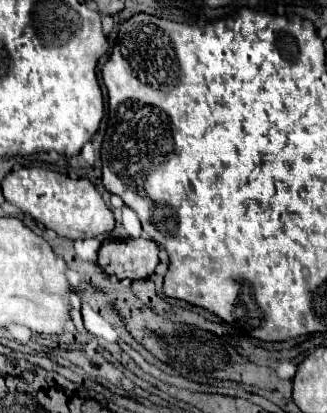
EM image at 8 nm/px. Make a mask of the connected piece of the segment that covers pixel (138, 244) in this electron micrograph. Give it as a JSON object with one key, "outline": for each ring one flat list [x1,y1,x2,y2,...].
{"outline":[[105,239,97,265,117,279,145,279,159,263,159,247,151,239]]}

